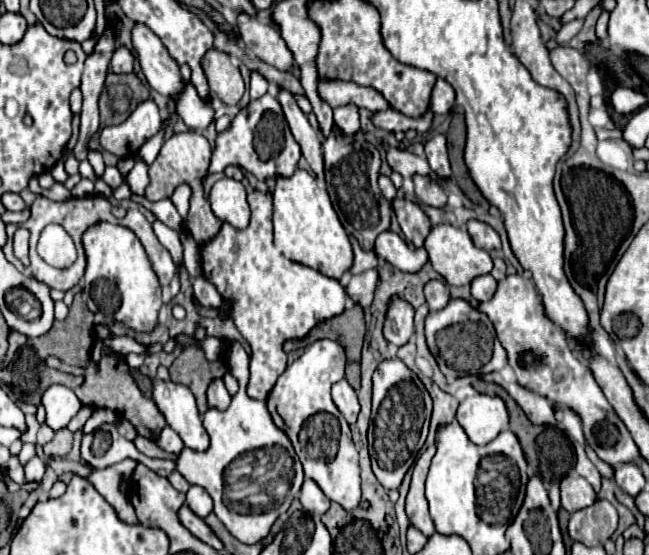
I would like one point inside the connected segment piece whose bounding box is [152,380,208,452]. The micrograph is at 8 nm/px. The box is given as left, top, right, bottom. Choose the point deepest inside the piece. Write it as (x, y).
(175, 401)

